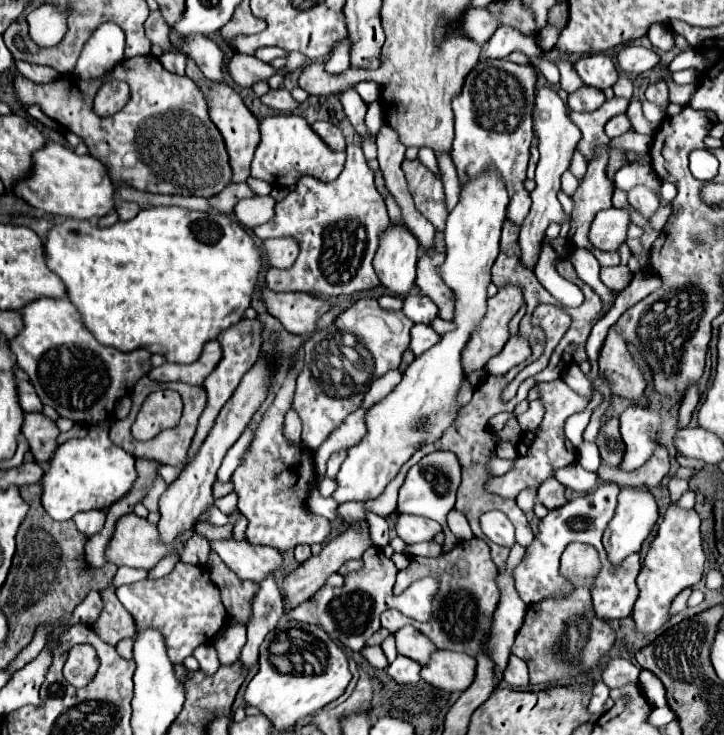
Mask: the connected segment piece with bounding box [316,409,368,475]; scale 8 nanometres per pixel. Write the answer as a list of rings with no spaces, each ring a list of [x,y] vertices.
[[[358,409],[354,413],[348,415],[348,419],[344,421],[344,425],[340,425],[340,429],[336,429],[316,451],[316,471],[320,475],[326,473],[326,461],[334,451],[340,449],[350,449],[352,445],[356,445],[364,435],[366,435],[366,413],[368,409]]]

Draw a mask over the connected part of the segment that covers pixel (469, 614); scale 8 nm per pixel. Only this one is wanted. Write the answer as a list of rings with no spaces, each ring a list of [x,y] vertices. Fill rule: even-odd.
[[[472,539],[466,543],[458,543],[450,553],[442,555],[440,559],[426,559],[426,557],[412,557],[410,565],[398,573],[396,585],[412,585],[422,577],[434,577],[440,583],[440,589],[432,601],[432,617],[426,623],[410,619],[402,615],[398,609],[388,609],[380,615],[382,627],[388,631],[398,631],[404,625],[414,625],[422,631],[438,649],[466,653],[476,657],[480,653],[482,639],[492,623],[492,613],[496,611],[500,591],[496,585],[496,565],[490,559],[490,547],[482,539]]]

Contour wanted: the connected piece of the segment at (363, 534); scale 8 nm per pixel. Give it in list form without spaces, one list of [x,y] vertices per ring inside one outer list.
[[[364,519],[364,521],[360,521],[358,523],[358,527],[348,527],[348,531],[344,531],[344,533],[340,533],[338,537],[334,537],[332,541],[328,541],[326,545],[324,545],[324,549],[320,551],[320,555],[312,555],[306,563],[302,563],[296,571],[292,571],[288,577],[286,577],[286,581],[284,581],[284,601],[286,601],[286,607],[290,607],[290,609],[294,609],[294,607],[298,607],[300,603],[304,603],[304,601],[308,601],[308,597],[312,597],[314,593],[316,593],[316,589],[320,589],[322,585],[324,585],[324,581],[332,575],[332,573],[336,573],[346,561],[350,561],[350,559],[360,559],[362,557],[362,553],[366,551],[366,549],[370,549],[372,547],[372,539],[370,539],[370,531],[368,531],[368,521]]]

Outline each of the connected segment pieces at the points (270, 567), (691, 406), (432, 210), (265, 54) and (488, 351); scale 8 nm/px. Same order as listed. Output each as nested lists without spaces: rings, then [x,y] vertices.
[[[216,541],[212,549],[222,557],[222,561],[240,577],[254,583],[264,581],[266,577],[274,575],[276,569],[282,567],[282,553],[272,547],[250,545],[248,541]]]
[[[692,385],[692,387],[688,389],[688,393],[686,393],[686,397],[684,397],[682,405],[680,405],[678,429],[688,427],[688,423],[690,423],[690,419],[692,419],[692,413],[694,413],[696,405],[698,405],[698,387],[696,387],[696,385]]]
[[[418,159],[404,161],[402,171],[408,181],[408,191],[412,193],[416,209],[438,229],[444,231],[446,225],[446,203],[444,203],[444,189],[442,181],[428,171]]]
[[[264,47],[264,49],[258,49],[256,53],[254,53],[260,61],[266,61],[266,63],[270,63],[272,59],[276,59],[276,57],[284,57],[284,55],[288,55],[284,49],[280,49],[280,47]]]
[[[504,285],[500,287],[500,291],[488,299],[488,309],[486,309],[486,315],[482,317],[480,325],[476,327],[476,331],[472,331],[472,337],[468,339],[464,351],[462,351],[462,367],[464,367],[464,375],[468,377],[470,373],[474,371],[482,371],[484,365],[496,355],[502,351],[502,347],[506,345],[508,341],[508,323],[510,319],[518,313],[518,309],[524,305],[524,291],[520,285]]]

